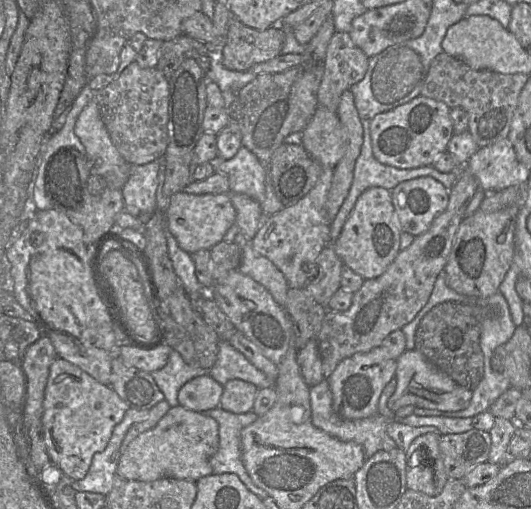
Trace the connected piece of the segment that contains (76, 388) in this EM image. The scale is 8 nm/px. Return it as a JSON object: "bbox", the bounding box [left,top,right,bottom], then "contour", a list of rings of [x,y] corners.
{"bbox":[42,357,128,481],"contour":[[[57,357],[50,366],[42,414],[44,440],[52,462],[71,479],[75,481],[83,479],[89,470],[93,456],[106,448],[114,428],[122,421],[128,409],[127,403],[110,385],[101,384],[79,367]]]}

